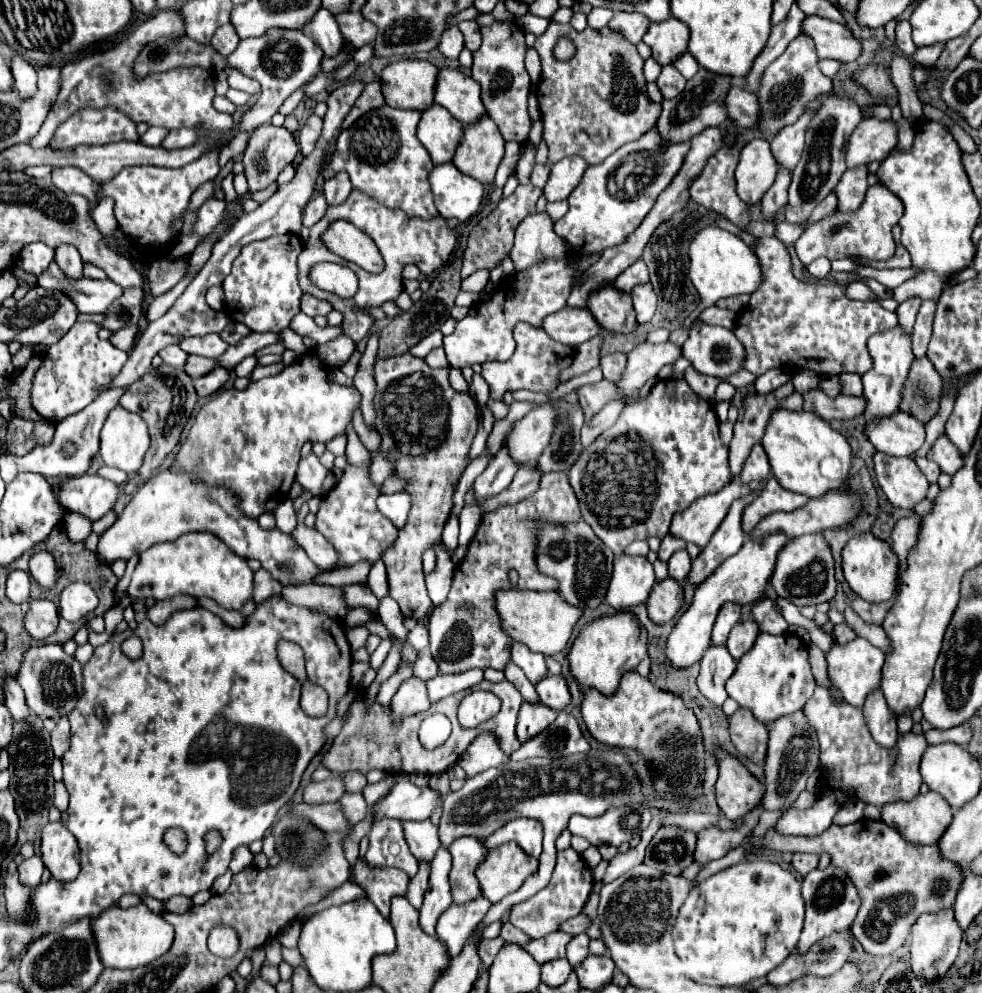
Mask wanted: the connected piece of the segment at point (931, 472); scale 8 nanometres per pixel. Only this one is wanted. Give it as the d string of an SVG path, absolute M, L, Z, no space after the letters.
M918 458L918 460L916 460L916 464L918 464L918 468L926 474L926 478L928 478L928 482L930 482L930 484L936 484L936 482L938 482L940 468L938 468L938 464L936 464L936 462L930 462L928 458Z

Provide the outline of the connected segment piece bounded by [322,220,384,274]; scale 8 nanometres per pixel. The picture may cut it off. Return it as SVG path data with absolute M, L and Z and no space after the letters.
M338 220L338 222L330 224L330 228L324 232L322 240L328 246L328 250L346 258L348 262L358 264L366 272L378 274L384 268L382 256L380 256L378 248L374 246L372 238L366 236L364 232L360 232L356 226L352 226L346 220Z

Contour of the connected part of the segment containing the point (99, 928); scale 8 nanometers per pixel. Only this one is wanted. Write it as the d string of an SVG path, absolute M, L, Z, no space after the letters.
M144 904L130 908L112 906L94 920L94 938L98 940L98 954L102 954L106 968L140 968L162 958L172 948L174 928L162 914L152 912Z

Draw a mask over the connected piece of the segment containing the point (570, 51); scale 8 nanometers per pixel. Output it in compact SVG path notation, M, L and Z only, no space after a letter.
M560 38L554 48L554 55L558 60L569 60L575 52L575 46L567 38Z

